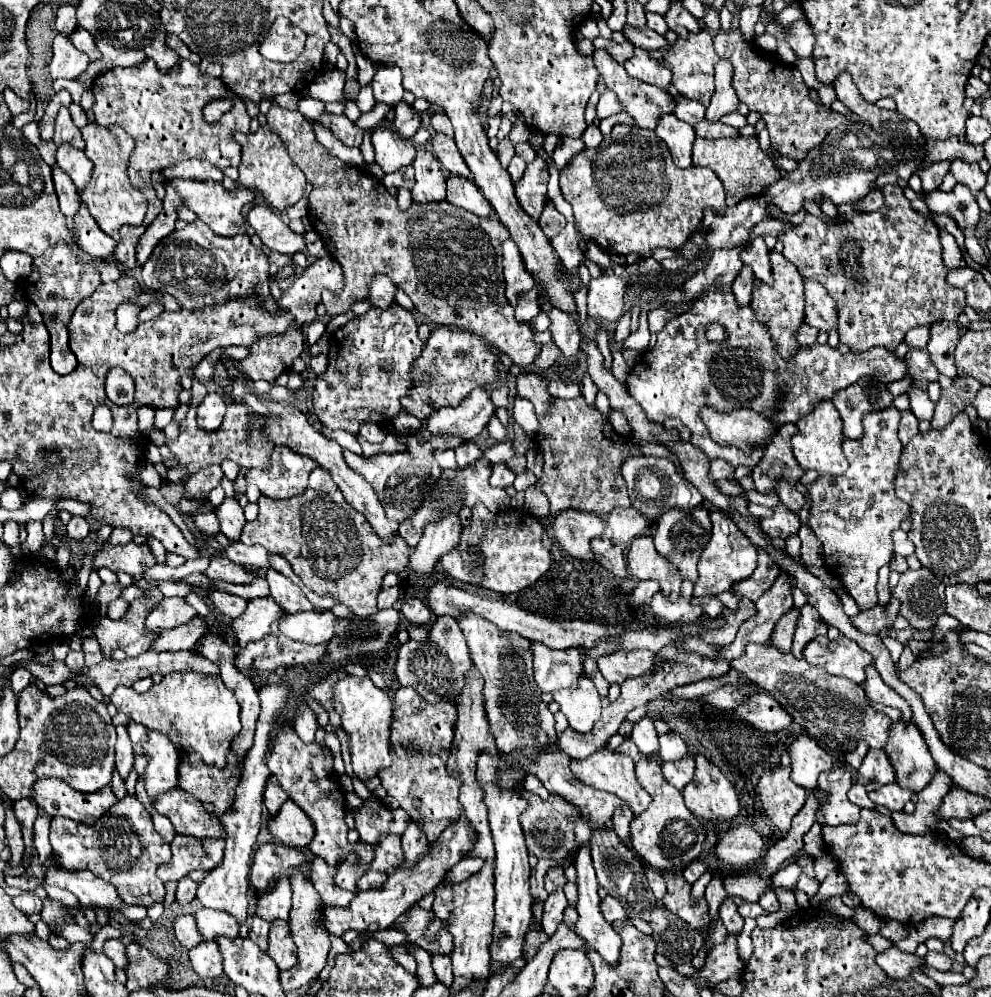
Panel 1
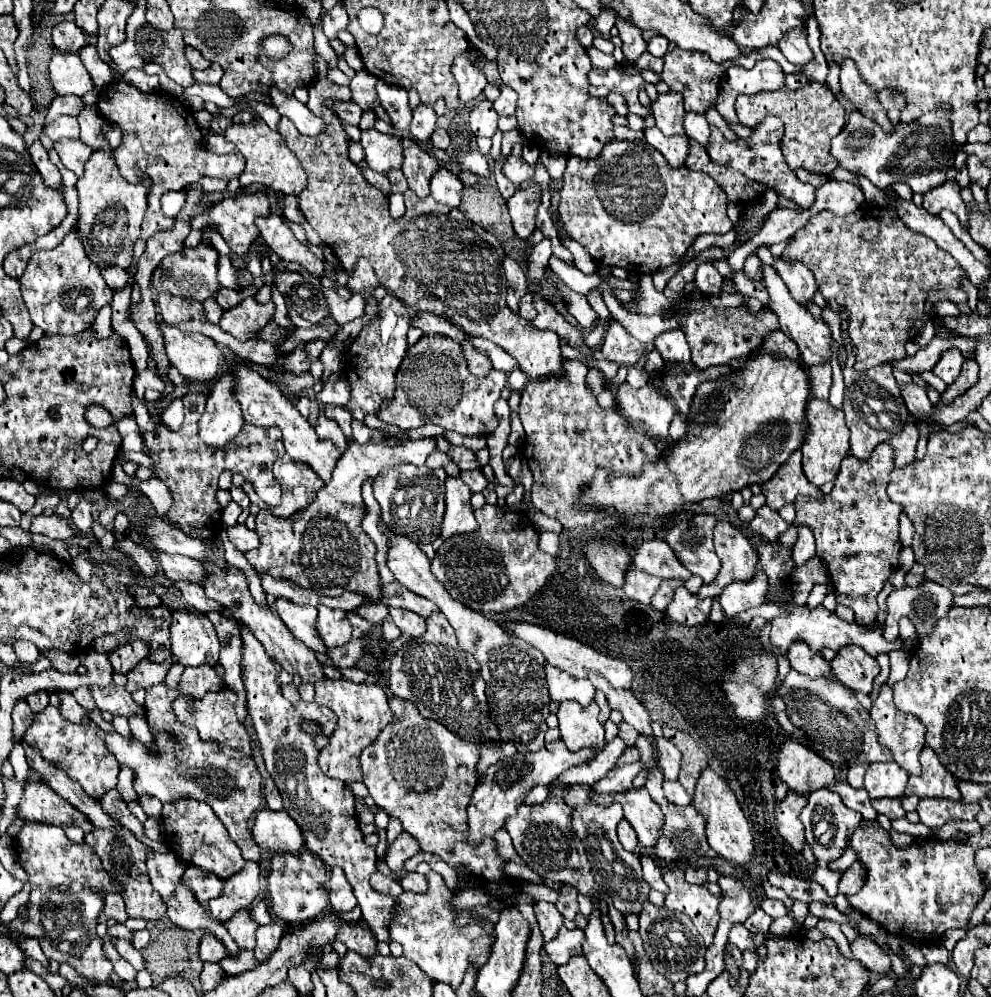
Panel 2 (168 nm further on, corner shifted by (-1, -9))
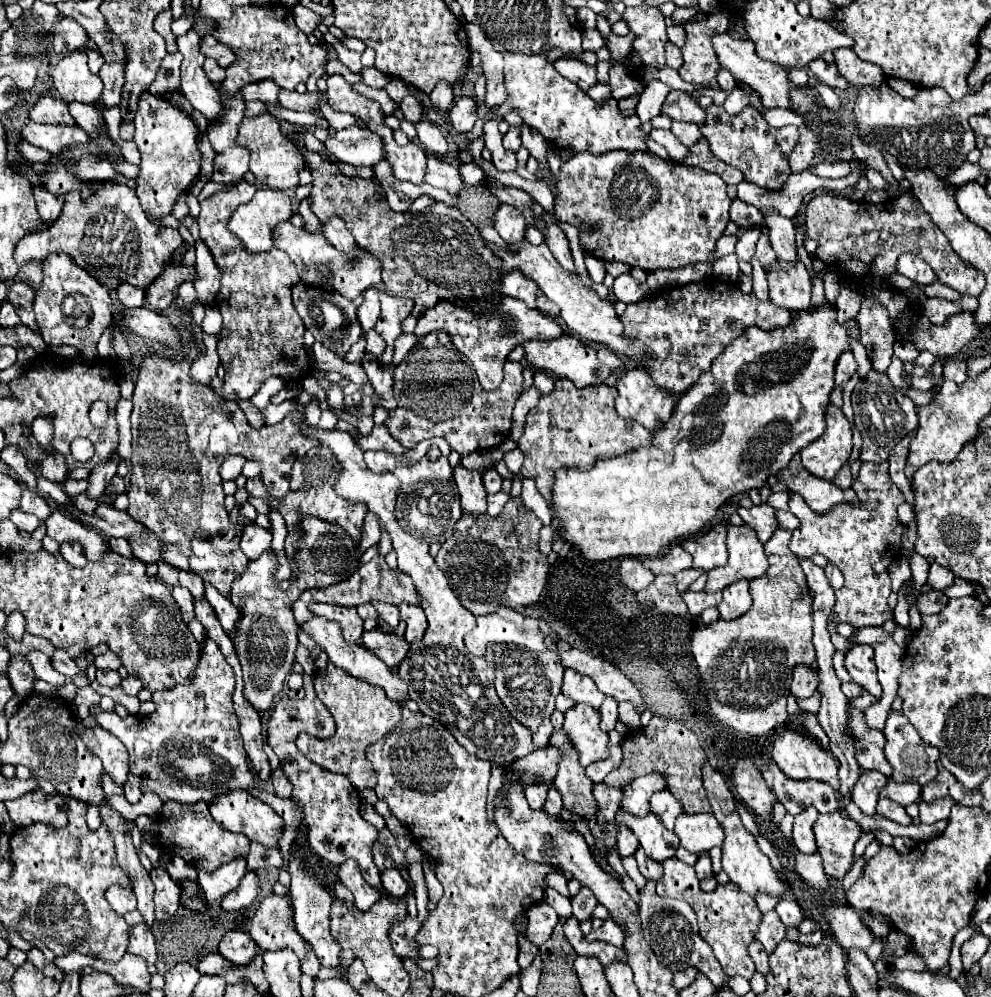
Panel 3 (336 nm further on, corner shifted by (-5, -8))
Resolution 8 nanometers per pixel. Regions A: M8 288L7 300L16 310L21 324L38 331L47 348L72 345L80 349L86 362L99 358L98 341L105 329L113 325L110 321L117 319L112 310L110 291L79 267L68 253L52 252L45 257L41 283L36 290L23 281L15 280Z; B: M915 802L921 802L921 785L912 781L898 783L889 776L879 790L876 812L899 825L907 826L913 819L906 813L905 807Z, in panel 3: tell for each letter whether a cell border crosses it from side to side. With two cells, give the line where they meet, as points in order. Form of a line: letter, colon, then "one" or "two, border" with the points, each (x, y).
A: two, border (35, 290), (32, 294), (32, 312), (38, 330)
B: two, border (879, 797), (891, 798), (904, 807)

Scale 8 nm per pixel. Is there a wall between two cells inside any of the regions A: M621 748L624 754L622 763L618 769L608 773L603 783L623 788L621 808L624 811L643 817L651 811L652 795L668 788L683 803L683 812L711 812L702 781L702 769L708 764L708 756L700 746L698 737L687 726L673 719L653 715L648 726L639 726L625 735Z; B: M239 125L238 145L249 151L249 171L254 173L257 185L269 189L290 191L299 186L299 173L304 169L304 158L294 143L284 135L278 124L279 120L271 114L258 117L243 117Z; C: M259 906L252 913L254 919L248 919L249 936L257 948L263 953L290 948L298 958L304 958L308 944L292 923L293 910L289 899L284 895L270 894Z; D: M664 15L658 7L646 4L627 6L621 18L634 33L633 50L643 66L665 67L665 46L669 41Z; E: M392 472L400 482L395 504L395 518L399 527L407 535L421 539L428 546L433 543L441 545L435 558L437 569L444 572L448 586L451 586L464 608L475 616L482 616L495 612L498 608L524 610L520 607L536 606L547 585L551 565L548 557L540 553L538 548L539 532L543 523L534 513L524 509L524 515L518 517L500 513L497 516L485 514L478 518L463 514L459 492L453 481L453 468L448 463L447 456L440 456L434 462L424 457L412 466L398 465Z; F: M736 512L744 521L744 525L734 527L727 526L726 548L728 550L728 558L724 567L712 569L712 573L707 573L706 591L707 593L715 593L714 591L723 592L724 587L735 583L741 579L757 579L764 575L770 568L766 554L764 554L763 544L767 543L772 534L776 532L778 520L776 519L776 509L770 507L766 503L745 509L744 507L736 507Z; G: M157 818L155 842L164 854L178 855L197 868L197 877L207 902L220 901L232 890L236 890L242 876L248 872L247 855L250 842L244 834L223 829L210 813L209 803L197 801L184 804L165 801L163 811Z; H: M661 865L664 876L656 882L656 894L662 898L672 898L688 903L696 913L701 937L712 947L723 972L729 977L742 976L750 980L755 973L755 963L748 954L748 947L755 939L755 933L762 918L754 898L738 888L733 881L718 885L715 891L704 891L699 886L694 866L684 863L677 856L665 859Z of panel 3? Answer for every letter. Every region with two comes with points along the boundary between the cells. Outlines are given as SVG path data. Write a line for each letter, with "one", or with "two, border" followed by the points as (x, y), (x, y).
A: two, border (668, 787), (665, 776), (661, 772), (652, 771), (645, 775), (637, 776), (623, 788)
B: one
C: one
D: one
E: two, border (462, 513), (453, 526), (452, 534), (442, 545)
F: two, border (744, 524), (754, 531), (762, 544)
G: two, border (245, 859), (239, 858), (225, 862), (212, 869), (197, 868)
H: one

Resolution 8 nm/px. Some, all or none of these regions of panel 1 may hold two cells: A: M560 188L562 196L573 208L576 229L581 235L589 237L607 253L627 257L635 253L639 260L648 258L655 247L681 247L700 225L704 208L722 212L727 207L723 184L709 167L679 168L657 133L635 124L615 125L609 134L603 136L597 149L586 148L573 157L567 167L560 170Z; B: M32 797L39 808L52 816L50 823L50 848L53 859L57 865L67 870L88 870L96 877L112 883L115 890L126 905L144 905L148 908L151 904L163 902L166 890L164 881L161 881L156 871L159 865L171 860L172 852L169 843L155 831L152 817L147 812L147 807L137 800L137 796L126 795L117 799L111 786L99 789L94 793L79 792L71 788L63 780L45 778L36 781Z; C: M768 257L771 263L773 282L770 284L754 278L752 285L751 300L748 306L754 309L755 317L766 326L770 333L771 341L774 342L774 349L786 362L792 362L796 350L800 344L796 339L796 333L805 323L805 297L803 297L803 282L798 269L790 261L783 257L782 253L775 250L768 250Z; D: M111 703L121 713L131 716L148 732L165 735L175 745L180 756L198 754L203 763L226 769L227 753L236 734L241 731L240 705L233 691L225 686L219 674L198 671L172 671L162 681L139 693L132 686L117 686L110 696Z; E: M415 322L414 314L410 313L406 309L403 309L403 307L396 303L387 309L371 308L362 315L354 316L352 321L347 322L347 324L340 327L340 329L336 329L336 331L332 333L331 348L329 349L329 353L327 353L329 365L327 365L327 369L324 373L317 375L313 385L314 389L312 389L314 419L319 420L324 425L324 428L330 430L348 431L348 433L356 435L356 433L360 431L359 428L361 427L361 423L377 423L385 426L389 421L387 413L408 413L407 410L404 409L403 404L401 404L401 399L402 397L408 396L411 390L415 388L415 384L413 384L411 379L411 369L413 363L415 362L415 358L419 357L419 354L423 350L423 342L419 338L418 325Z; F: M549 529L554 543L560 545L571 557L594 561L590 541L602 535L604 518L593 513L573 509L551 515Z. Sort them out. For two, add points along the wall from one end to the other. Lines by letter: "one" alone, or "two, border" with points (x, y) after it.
A: one
B: two, border (119, 801), (116, 801), (92, 824), (78, 822), (64, 816), (52, 818)
C: one
D: one
E: one
F: one

